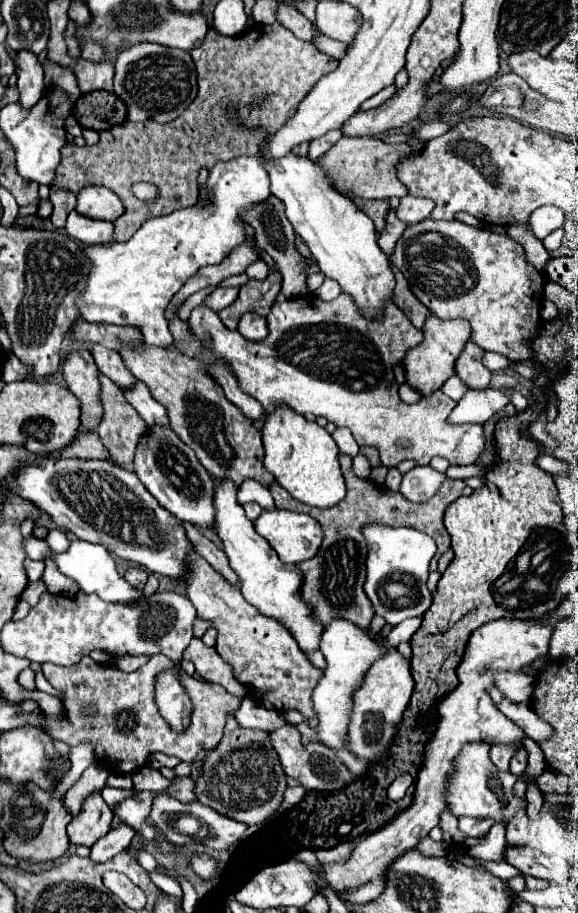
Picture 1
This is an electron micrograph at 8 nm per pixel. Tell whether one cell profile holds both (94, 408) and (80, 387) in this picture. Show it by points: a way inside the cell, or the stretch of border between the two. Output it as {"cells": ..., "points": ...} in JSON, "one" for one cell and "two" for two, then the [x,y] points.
{"cells":"one","points":[[89,396]]}

